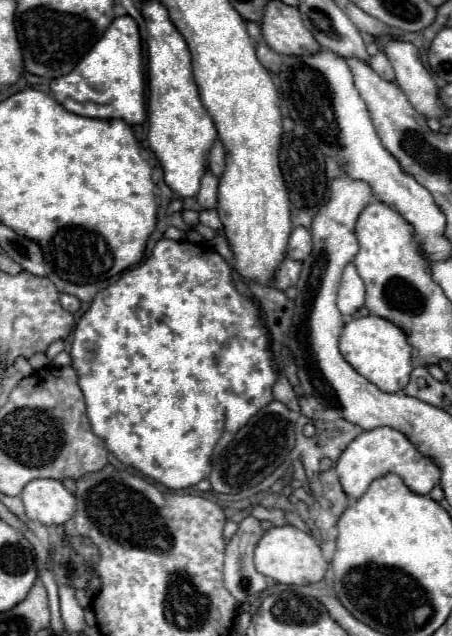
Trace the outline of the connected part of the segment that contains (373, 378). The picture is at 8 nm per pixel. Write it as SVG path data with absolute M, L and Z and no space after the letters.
M365 316L357 318L345 324L341 340L339 340L339 350L343 358L369 382L379 386L383 392L399 392L407 386L409 374L413 370L411 364L411 346L407 344L407 336L401 328L391 324L385 318L379 316Z

